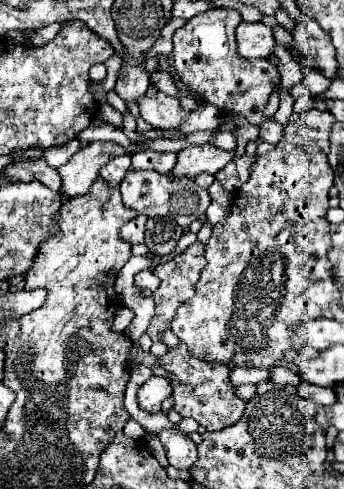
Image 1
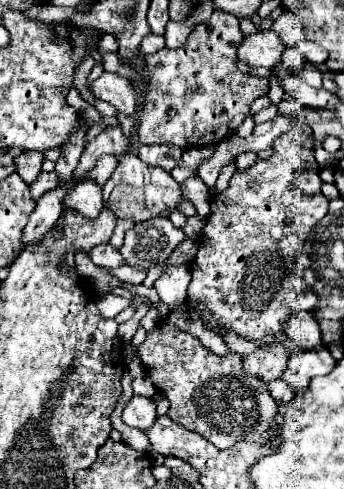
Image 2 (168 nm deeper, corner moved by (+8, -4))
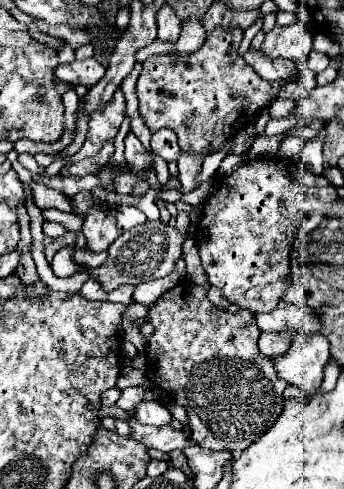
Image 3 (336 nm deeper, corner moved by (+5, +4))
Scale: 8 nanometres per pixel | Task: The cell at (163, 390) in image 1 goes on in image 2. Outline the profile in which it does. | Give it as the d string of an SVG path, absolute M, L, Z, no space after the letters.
M134 396L126 404L126 408L122 412L122 420L132 428L148 430L156 420L156 404L154 404L154 400L146 398L146 396Z

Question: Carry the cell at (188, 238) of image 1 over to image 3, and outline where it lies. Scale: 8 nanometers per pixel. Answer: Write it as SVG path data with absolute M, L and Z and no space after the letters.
M93 206L85 216L83 234L87 240L89 252L107 250L119 236L117 226L115 226L115 214L105 206Z

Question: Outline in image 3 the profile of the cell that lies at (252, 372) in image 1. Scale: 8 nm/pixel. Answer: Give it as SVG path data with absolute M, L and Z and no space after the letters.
M261 332L259 336L259 350L269 356L269 358L275 358L279 354L285 354L289 344L291 344L291 334L289 332Z

